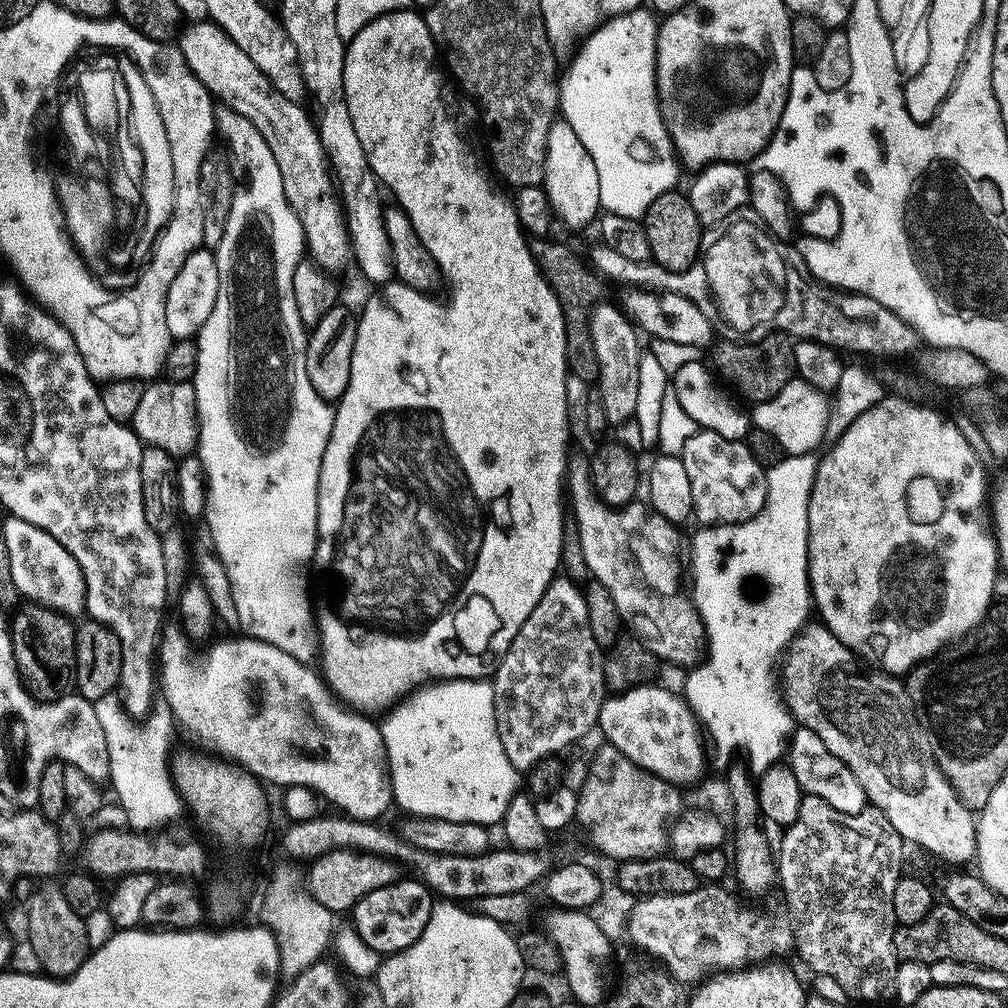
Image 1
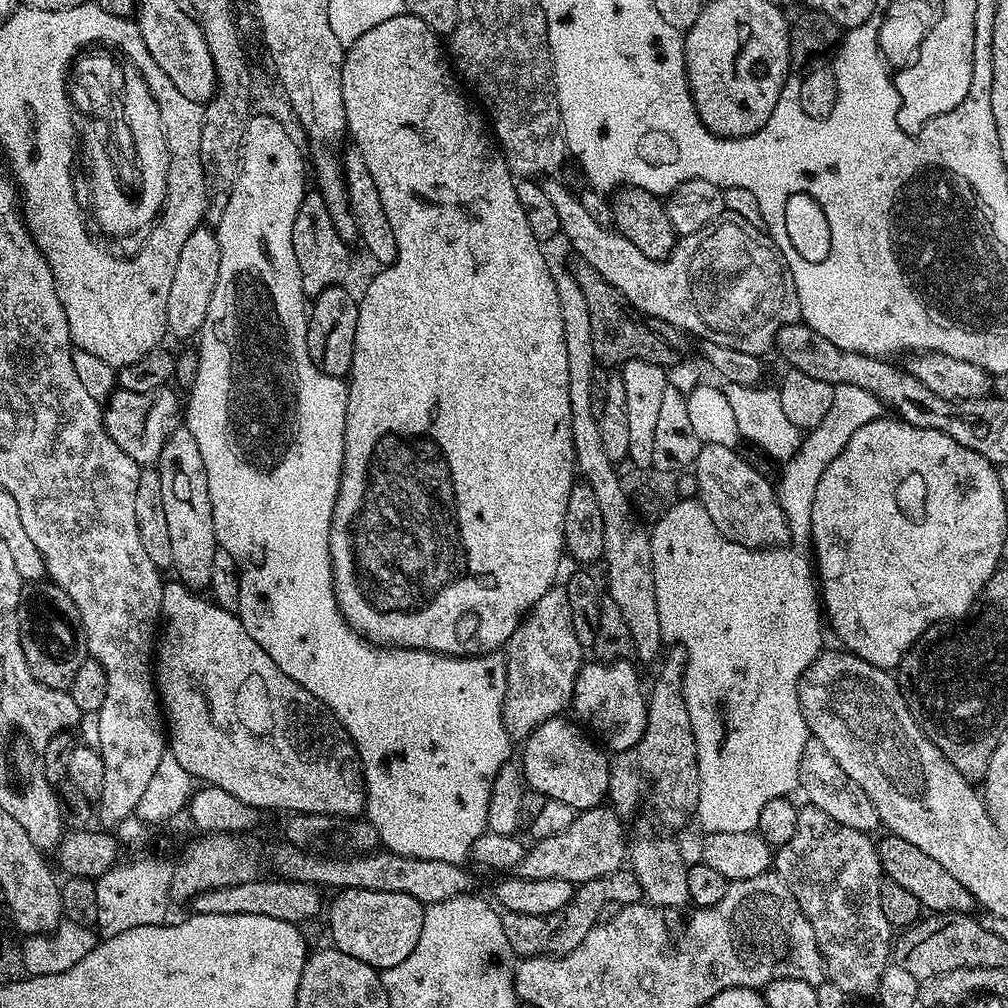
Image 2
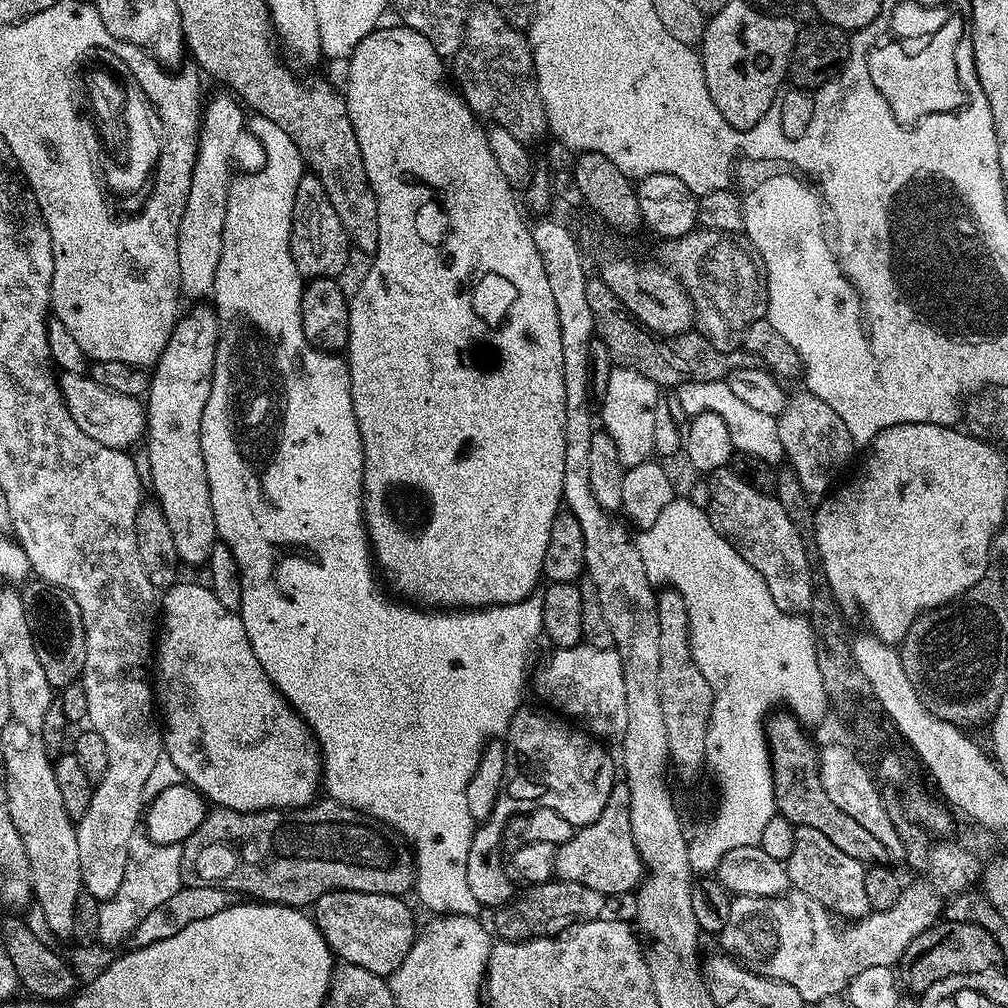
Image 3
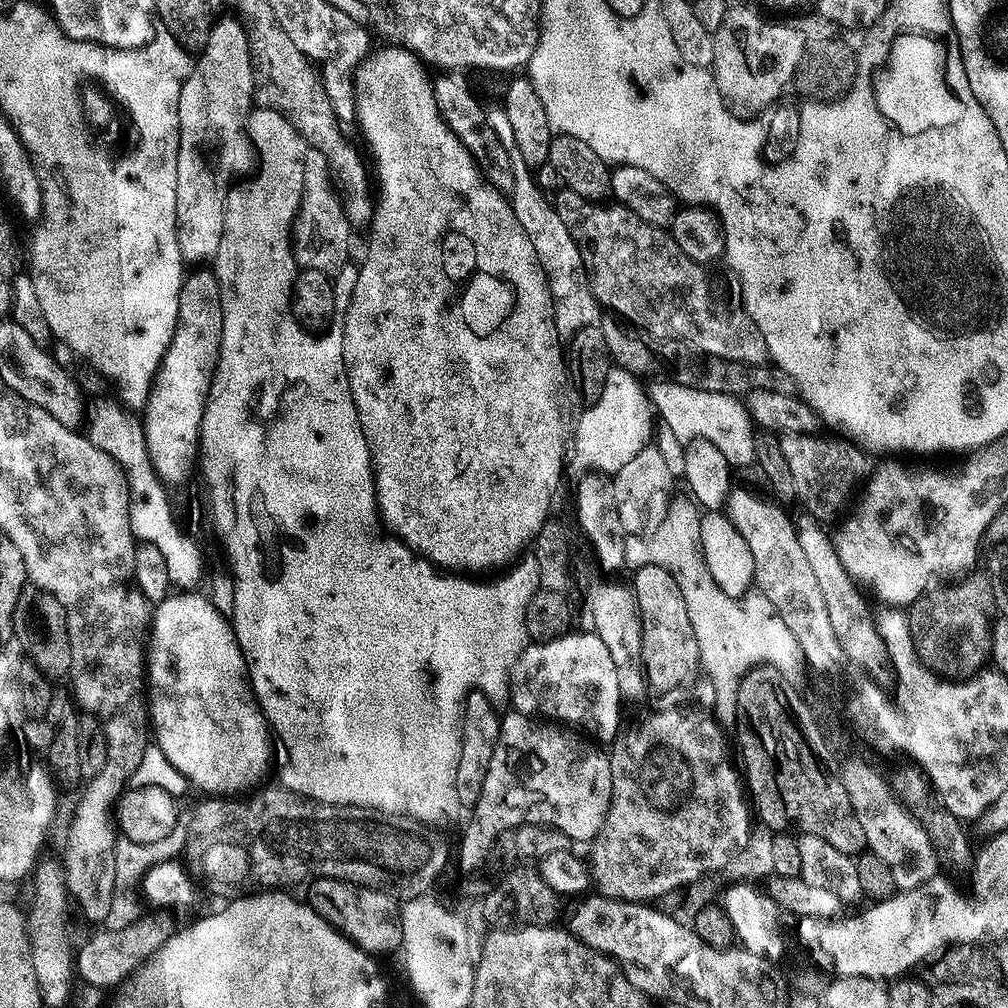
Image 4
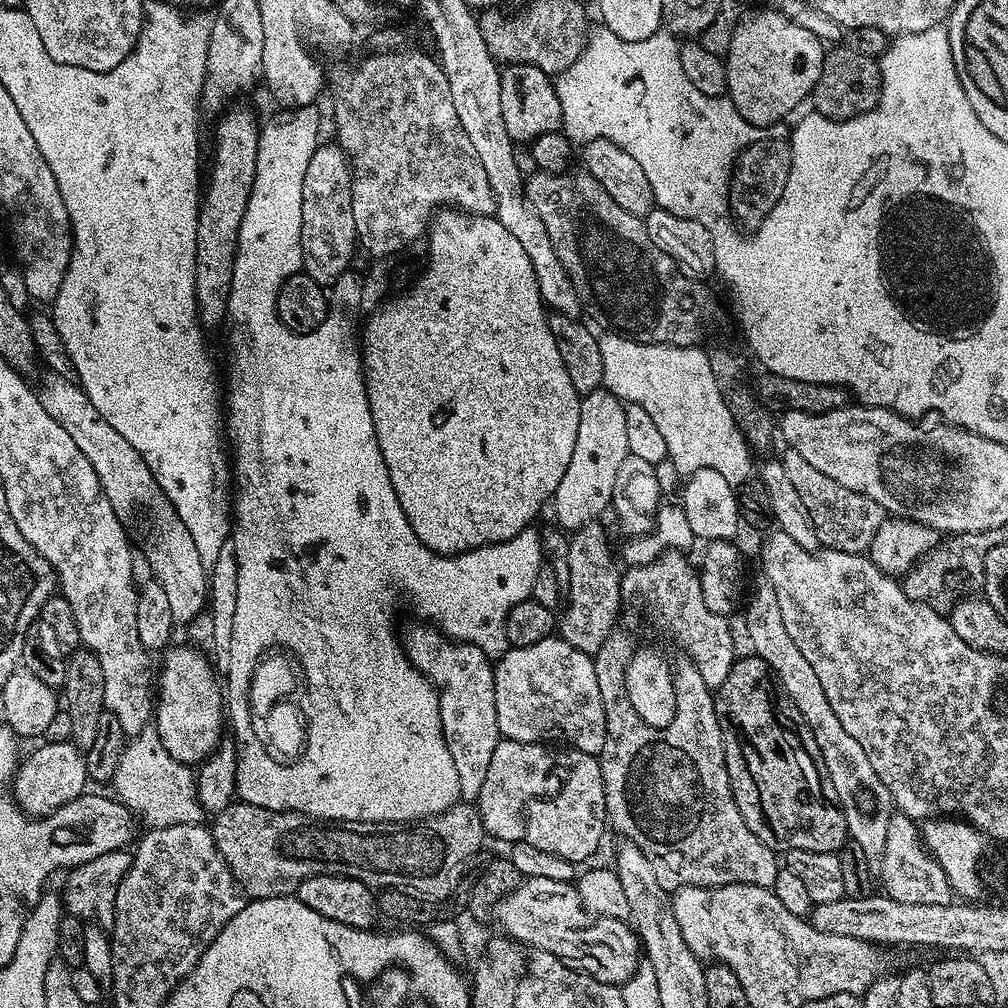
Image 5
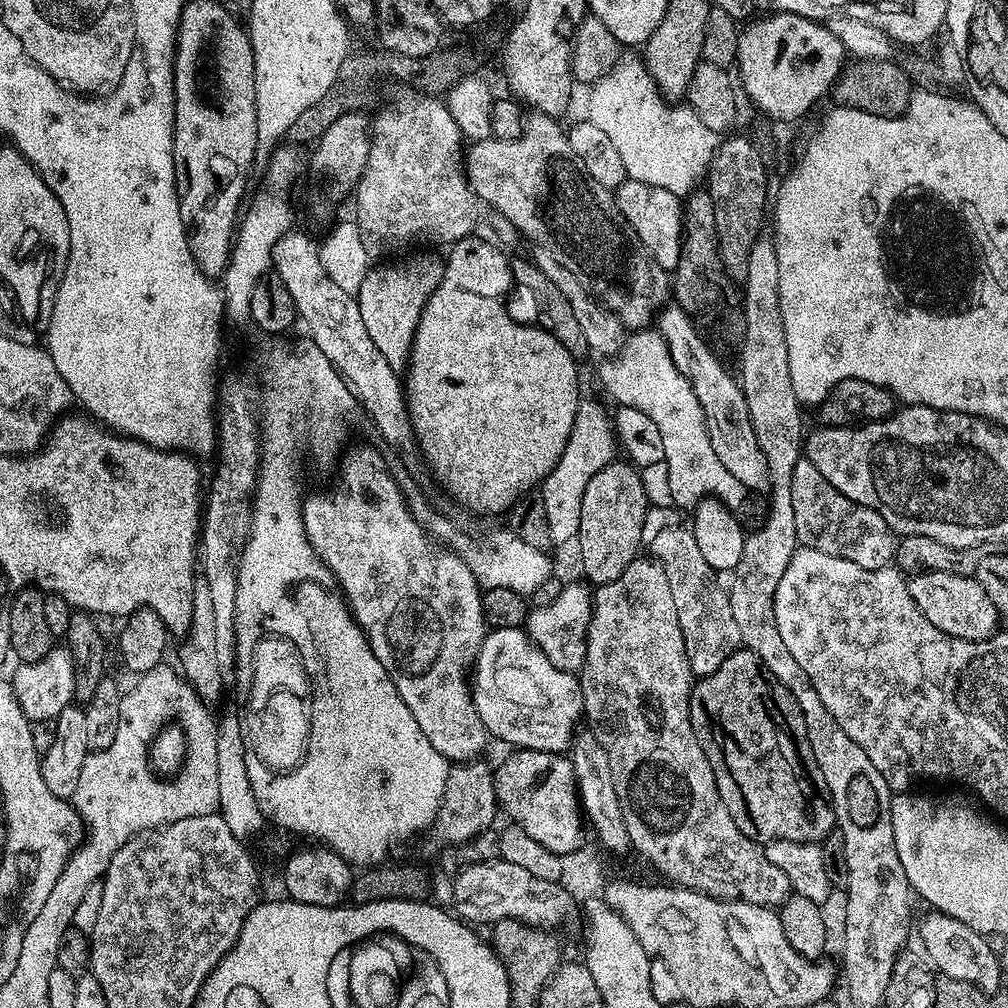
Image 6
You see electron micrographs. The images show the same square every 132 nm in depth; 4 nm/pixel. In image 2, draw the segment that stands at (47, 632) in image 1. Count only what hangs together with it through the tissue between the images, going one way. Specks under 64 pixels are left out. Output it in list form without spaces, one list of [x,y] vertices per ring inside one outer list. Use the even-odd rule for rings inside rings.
[[[47,578],[29,583],[20,598],[20,633],[32,677],[39,684],[68,690],[79,667],[89,659],[82,618],[70,594]]]

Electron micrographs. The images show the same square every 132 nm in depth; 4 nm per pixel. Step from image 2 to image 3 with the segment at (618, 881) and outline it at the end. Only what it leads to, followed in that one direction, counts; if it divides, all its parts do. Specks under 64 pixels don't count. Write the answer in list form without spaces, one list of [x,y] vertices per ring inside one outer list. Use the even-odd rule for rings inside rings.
[[[553,878],[546,884],[533,884],[523,889],[525,892],[513,895],[507,904],[495,913],[494,932],[500,940],[532,940],[536,936],[559,936],[575,924],[585,924],[601,919],[605,915],[606,897],[590,886]]]

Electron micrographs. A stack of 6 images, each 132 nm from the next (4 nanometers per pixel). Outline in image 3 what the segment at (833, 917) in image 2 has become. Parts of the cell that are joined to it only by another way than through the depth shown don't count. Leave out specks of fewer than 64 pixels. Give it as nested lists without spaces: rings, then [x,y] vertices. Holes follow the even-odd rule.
[[[797,828],[794,838],[794,854],[786,861],[789,885],[795,891],[814,898],[833,917],[844,922],[863,920],[870,909],[866,902],[866,865],[860,860],[842,854],[826,834],[818,834],[813,828]]]

